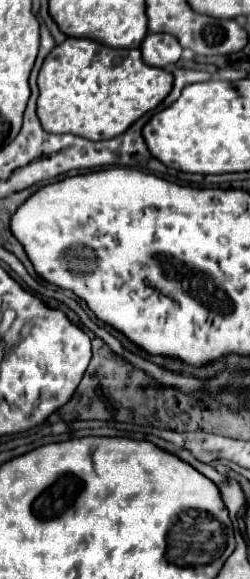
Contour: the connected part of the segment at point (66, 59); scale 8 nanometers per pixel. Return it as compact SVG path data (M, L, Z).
M65 38L43 60L37 86L37 116L45 132L109 140L161 104L173 88L173 74L147 66L139 50L115 50L87 38Z

